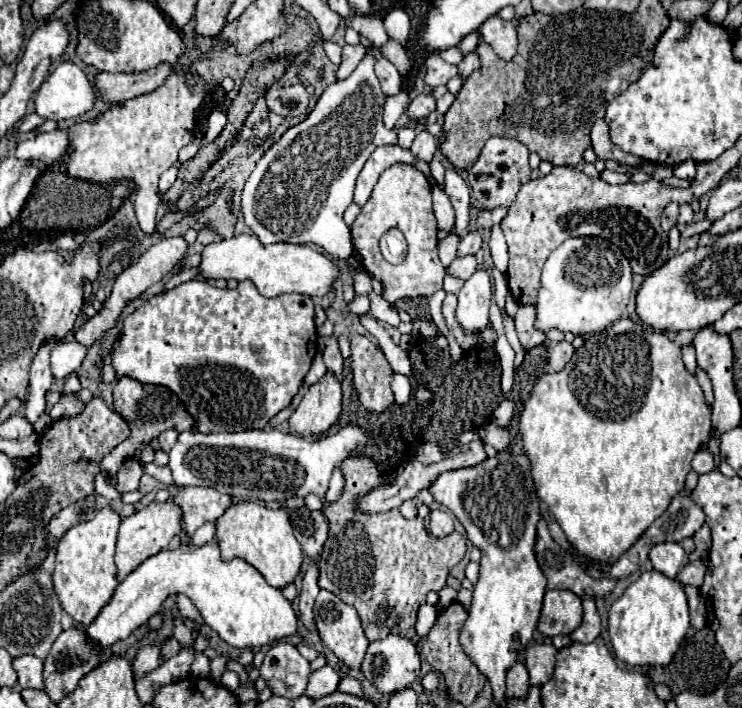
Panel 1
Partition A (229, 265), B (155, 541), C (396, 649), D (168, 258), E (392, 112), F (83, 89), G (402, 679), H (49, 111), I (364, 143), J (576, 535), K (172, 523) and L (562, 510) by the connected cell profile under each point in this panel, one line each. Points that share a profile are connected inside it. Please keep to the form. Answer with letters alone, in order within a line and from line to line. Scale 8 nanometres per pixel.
A
B K
C G
D
E
F H
I
J L

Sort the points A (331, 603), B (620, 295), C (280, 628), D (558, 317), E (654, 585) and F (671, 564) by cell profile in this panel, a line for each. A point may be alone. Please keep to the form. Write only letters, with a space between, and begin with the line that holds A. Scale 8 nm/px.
A
B D
C
E
F

